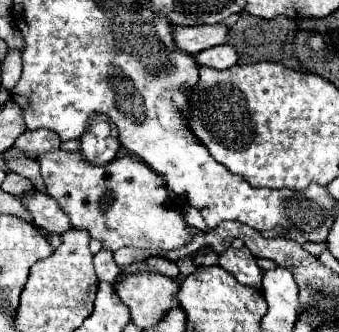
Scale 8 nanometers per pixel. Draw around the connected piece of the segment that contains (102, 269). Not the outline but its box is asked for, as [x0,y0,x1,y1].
[93,251,121,283]

